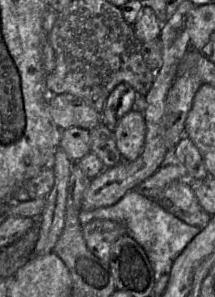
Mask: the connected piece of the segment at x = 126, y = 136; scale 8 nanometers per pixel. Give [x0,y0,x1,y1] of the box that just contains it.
[113,110,146,161]

